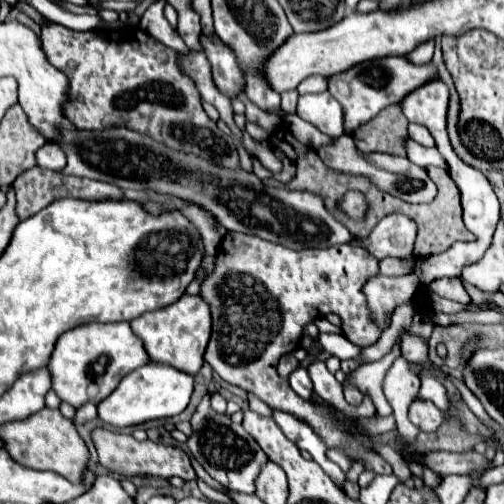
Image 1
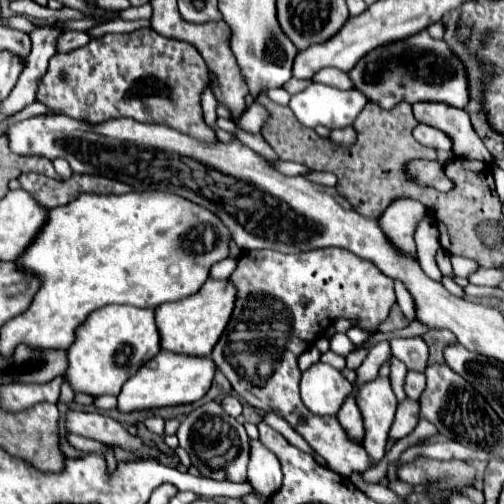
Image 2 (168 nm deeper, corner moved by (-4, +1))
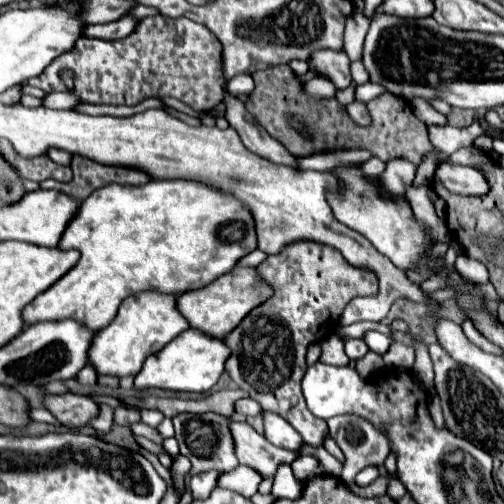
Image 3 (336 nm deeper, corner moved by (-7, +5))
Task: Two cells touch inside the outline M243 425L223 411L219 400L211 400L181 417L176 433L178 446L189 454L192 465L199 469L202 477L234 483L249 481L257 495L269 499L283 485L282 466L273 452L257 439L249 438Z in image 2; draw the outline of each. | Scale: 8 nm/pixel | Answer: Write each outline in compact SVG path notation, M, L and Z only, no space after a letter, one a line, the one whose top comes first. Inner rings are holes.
M211 400L195 408L187 416L181 417L177 429L179 447L189 454L192 465L199 469L202 477L218 481L243 483L248 481L249 459L252 451L252 438L249 438L244 424L234 416L226 414L219 400Z
M252 440L252 451L249 459L248 481L257 495L271 498L283 485L282 466L277 456L265 446Z

